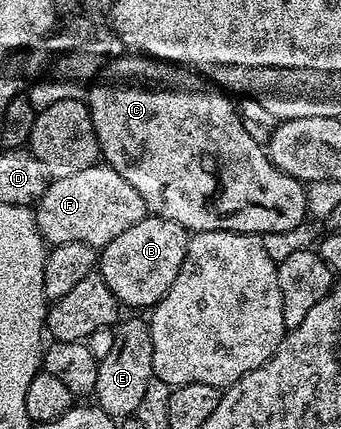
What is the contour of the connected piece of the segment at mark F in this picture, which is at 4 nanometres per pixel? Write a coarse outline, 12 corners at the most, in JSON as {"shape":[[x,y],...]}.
{"shape":[[104,164],[52,179],[36,203],[50,247],[100,248],[147,217]]}

